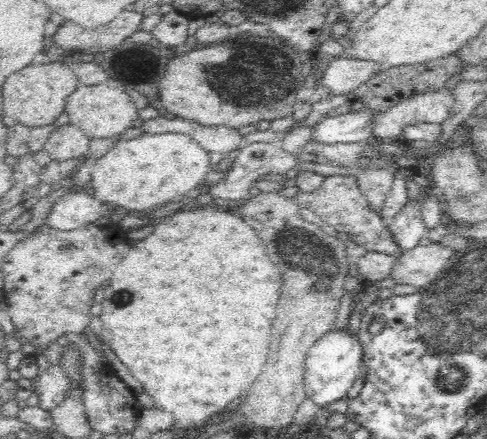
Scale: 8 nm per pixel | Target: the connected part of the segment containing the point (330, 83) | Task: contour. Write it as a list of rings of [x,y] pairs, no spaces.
[[[339,56],[322,72],[322,85],[330,87],[330,96],[348,94],[361,84],[368,82],[384,66],[378,62],[356,57]]]

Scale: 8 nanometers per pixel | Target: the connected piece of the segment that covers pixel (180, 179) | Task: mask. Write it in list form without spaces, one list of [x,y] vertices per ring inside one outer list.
[[[142,134],[126,142],[118,142],[106,156],[96,160],[90,194],[99,201],[124,206],[128,210],[152,210],[158,204],[166,204],[204,181],[213,168],[208,152],[196,142],[190,142],[186,134]]]

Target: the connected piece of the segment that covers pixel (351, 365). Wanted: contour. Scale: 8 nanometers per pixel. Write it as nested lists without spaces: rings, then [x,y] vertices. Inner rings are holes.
[[[347,330],[328,332],[320,337],[308,350],[305,358],[305,394],[319,407],[325,408],[327,404],[336,402],[346,397],[348,390],[354,386],[354,382],[364,374],[364,349],[359,336]]]

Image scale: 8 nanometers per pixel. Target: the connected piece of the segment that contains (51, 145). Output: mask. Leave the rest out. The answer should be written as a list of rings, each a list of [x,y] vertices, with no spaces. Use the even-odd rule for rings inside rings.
[[[74,125],[58,127],[45,142],[43,150],[48,152],[51,160],[68,160],[76,158],[82,161],[89,154],[88,145],[91,138]]]

